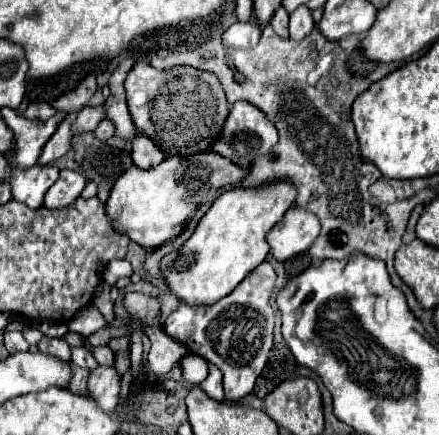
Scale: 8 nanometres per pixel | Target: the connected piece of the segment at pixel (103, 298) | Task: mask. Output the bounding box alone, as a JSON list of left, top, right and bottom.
[93,282,115,322]

